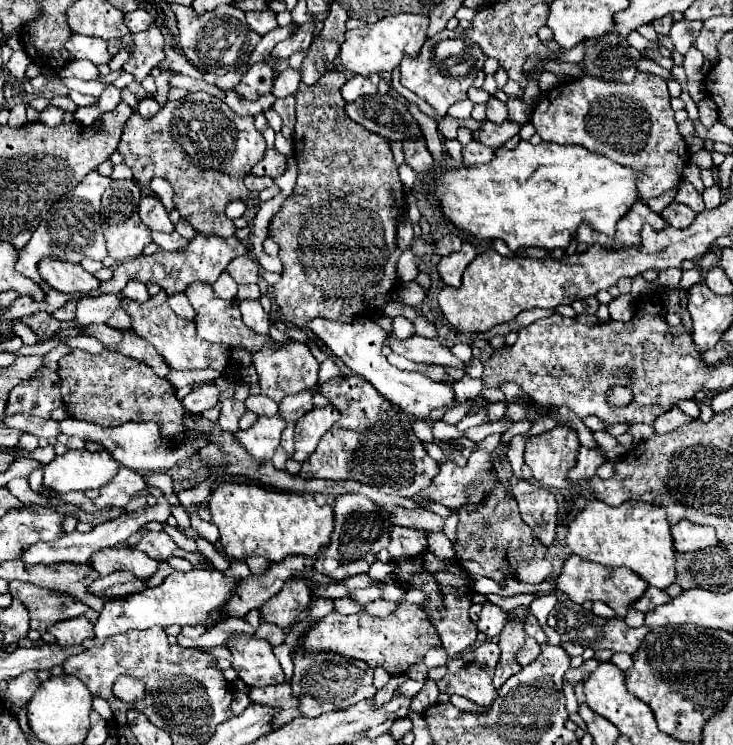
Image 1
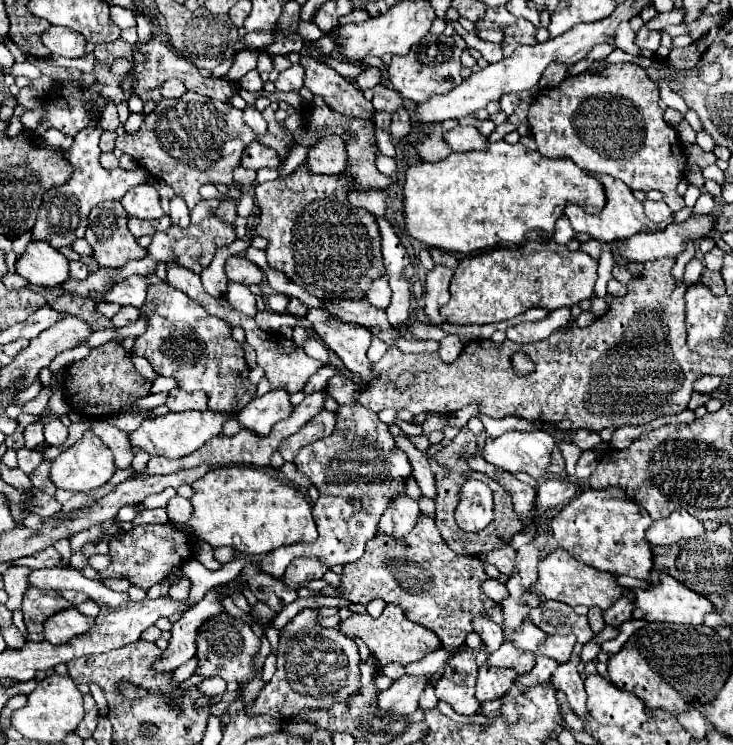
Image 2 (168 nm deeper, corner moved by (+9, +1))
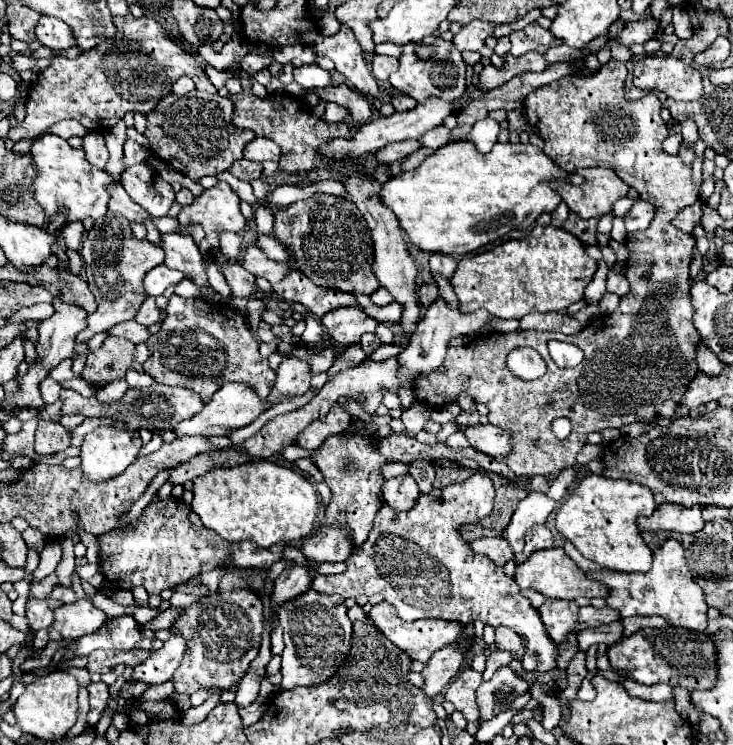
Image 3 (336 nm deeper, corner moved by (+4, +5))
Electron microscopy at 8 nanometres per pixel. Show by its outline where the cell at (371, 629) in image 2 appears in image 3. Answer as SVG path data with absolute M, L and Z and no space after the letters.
M381 602L377 606L371 608L371 612L367 614L367 618L383 632L383 636L387 640L391 640L395 646L399 646L411 660L419 660L419 662L427 662L431 658L431 654L447 644L453 644L461 632L461 626L457 622L447 622L447 620L413 620L413 622L405 622L397 616L395 608L387 602Z

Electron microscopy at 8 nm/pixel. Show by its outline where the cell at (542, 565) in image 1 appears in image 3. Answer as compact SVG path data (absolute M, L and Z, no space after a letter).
M477 538L469 546L475 552L491 558L497 566L505 566L509 560L513 560L513 550L505 538Z

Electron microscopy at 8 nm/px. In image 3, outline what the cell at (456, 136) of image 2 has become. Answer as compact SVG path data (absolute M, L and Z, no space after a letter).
M439 126L439 128L435 128L435 130L429 130L429 132L423 134L419 140L423 142L423 146L433 148L433 150L443 148L443 146L447 146L447 144L451 144L451 142L459 142L459 140L451 140L451 130L449 130L447 126Z

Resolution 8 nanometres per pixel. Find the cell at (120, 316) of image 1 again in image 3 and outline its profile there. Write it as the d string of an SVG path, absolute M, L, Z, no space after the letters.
M147 298L143 302L143 306L139 306L139 310L137 310L137 314L135 314L133 320L139 322L139 324L143 324L143 326L157 324L161 320L161 314L159 314L159 310L155 306L155 298Z

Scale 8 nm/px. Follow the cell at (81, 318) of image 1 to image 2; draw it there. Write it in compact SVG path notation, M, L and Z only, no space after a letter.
M130 276L118 282L110 290L110 294L106 296L106 302L140 308L146 302L146 292L148 292L148 276Z

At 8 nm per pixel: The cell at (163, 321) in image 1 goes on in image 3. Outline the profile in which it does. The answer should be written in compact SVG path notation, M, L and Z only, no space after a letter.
M173 294L167 306L167 318L159 332L147 340L151 352L143 364L145 372L159 384L183 386L197 392L203 402L209 402L215 390L225 382L247 384L259 398L265 398L275 384L275 370L269 368L267 358L259 354L259 344L249 332L245 318L227 304L203 300L203 298L181 298Z

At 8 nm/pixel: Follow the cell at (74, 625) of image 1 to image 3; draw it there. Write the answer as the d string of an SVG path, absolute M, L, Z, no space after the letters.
M83 598L73 604L63 604L55 610L53 628L65 638L73 640L83 634L91 634L105 624L107 616L103 610L95 608L91 600Z

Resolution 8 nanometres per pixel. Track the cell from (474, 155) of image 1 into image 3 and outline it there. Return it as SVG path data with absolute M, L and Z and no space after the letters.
M407 140L407 142L395 142L395 144L387 144L385 148L381 148L377 152L377 160L381 162L399 162L403 158L407 158L409 154L417 152L419 148L423 148L423 144L419 140Z

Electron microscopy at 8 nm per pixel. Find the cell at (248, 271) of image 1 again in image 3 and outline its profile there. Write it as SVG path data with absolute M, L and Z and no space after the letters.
M249 246L249 248L243 252L241 266L243 266L245 270L249 270L251 274L255 274L255 276L267 278L271 284L277 284L277 282L283 280L285 274L287 274L287 268L285 268L285 266L269 260L257 246Z

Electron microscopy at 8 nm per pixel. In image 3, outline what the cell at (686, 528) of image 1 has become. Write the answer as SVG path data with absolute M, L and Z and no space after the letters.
M661 504L657 506L651 518L639 518L639 530L645 532L659 532L659 530L673 530L679 534L695 534L703 530L705 520L701 516L701 506L679 506L679 504Z

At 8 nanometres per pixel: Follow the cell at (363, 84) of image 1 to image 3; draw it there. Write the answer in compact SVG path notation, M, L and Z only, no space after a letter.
M375 54L373 62L371 62L373 76L377 80L381 80L381 82L389 80L389 74L393 74L397 68L399 68L399 60L391 58L391 56L379 56L379 54Z

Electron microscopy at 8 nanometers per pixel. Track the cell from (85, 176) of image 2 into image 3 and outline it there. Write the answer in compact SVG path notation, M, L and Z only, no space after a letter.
M43 134L39 138L33 140L33 148L31 148L31 154L33 154L33 160L39 168L39 176L35 178L35 198L37 202L41 204L41 208L45 210L45 216L47 218L53 218L55 214L59 212L65 212L65 218L67 218L67 224L69 222L75 222L75 220L85 220L85 218L101 218L105 216L107 212L107 186L111 186L111 182L119 182L121 180L115 180L111 174L107 174L105 170L93 166L87 158L85 158L85 152L83 148L75 150L67 144L67 140L63 140L61 136L55 136L55 134Z

